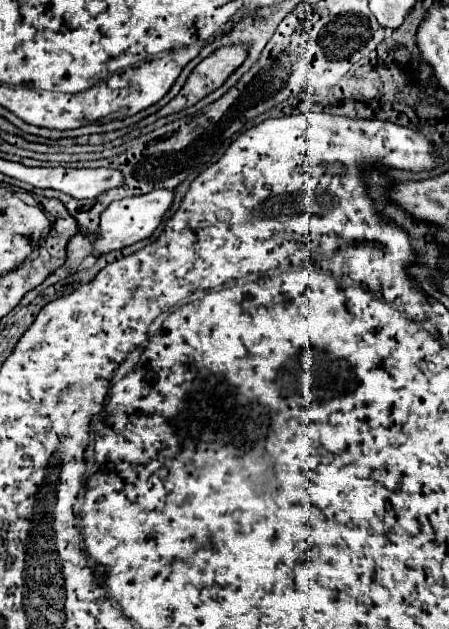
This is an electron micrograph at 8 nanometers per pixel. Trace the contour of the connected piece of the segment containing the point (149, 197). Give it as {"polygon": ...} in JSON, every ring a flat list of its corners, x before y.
{"polygon":[[153,190,141,196,131,196,131,198,123,198,123,200,115,200,111,202,105,212,101,214,101,224,99,224,99,240,95,242,95,256,111,252,111,250,119,250,125,248,129,244,135,244,143,238,149,238,155,228,161,224,165,212,171,208,173,204,173,190]]}

